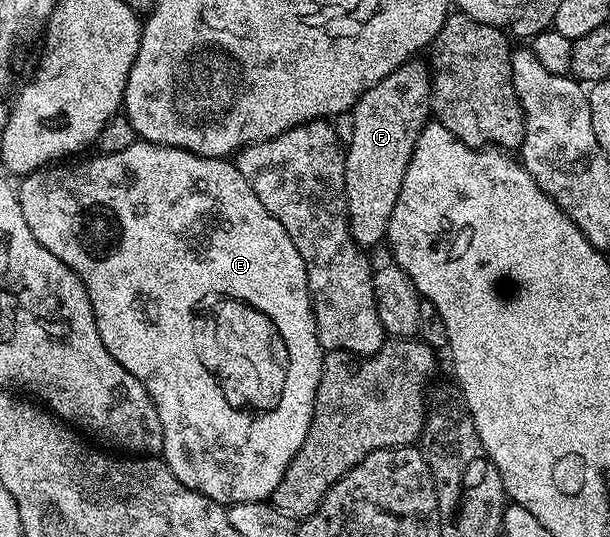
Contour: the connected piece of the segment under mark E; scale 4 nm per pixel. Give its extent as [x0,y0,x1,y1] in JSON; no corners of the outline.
[17,139,323,506]

